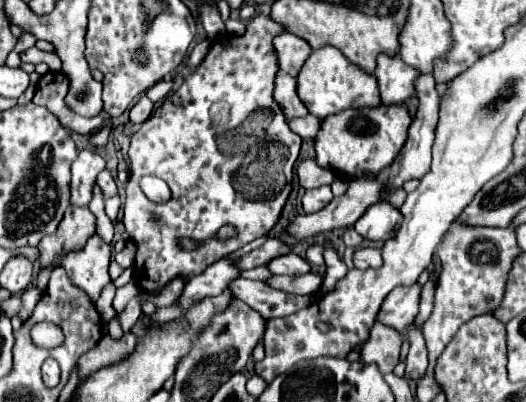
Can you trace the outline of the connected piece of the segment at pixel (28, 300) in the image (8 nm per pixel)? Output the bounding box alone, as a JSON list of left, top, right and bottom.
[18,261,40,321]

